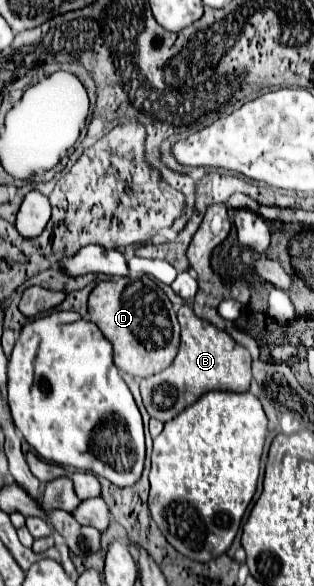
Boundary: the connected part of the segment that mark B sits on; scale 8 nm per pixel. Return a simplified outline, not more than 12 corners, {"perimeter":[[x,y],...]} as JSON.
{"perimeter":[[177,312],[181,348],[141,380],[167,422],[211,390],[247,392],[251,354],[227,332]]}

